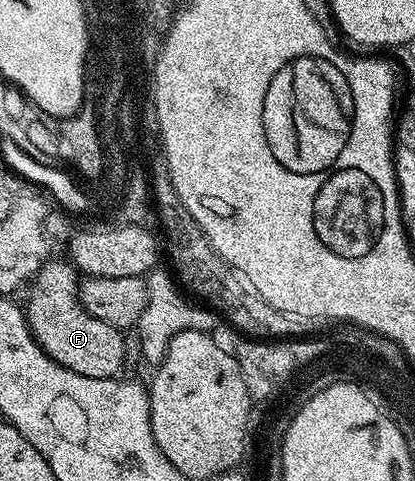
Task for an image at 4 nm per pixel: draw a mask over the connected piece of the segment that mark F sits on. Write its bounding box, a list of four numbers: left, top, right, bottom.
[25,260,126,379]

